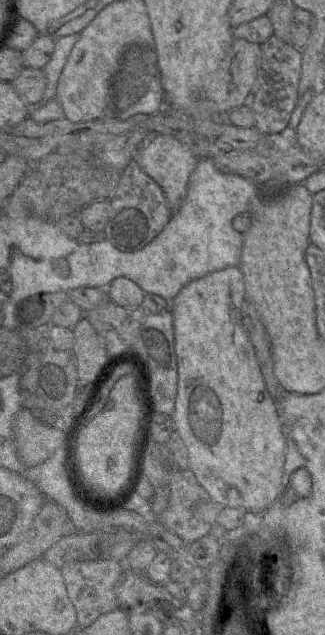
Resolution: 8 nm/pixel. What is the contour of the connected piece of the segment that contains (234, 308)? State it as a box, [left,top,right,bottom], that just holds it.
[170,266,286,512]

